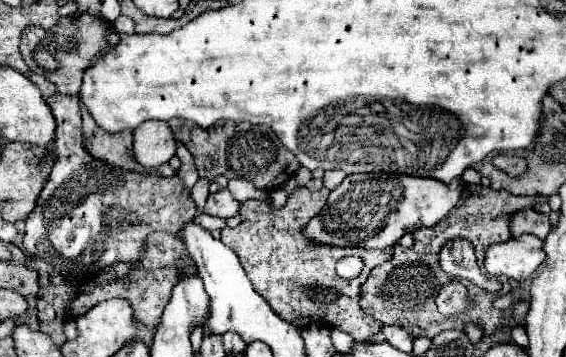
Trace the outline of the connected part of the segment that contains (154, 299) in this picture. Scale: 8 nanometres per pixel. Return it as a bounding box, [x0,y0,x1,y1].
[70,233,187,329]

